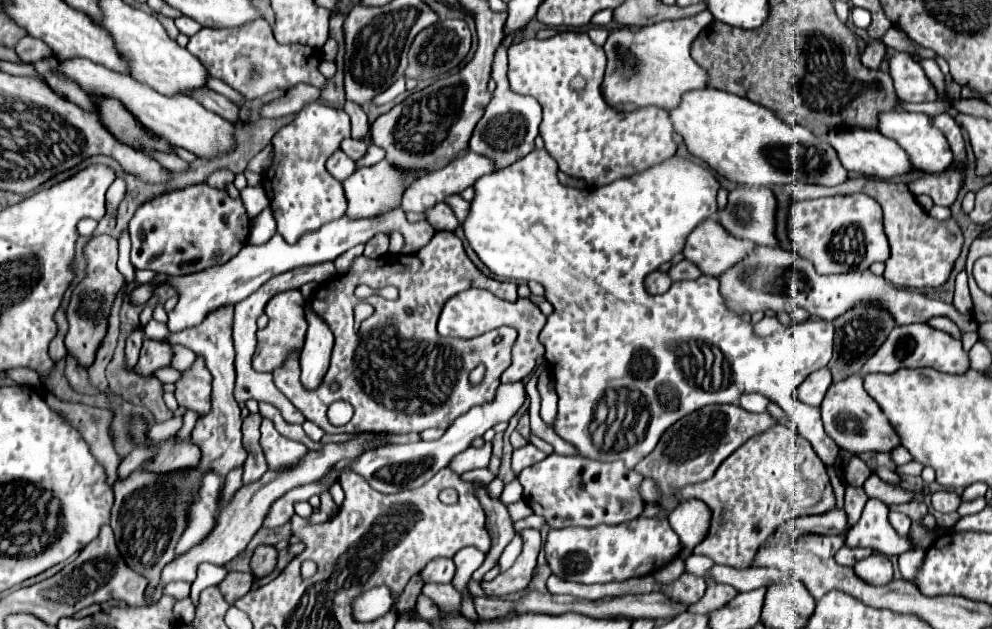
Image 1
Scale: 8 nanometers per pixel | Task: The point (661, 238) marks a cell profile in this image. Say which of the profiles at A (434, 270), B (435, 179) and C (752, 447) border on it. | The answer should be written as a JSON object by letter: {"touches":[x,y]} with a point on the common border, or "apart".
{"A":{"touches":[507,280]},"B":{"touches":[481,176]},"C":{"touches":[811,445]}}

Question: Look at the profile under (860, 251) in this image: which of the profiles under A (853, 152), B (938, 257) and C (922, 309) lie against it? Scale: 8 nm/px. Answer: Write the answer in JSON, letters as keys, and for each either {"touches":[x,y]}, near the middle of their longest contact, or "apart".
{"A":"apart","B":{"touches":[867,195]},"C":{"touches":[822,273]}}

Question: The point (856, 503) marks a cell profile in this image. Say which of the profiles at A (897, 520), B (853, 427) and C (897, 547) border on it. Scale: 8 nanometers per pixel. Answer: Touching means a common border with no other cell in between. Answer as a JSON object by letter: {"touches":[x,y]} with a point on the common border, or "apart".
{"A":"apart","B":"apart","C":{"touches":[861,513]}}

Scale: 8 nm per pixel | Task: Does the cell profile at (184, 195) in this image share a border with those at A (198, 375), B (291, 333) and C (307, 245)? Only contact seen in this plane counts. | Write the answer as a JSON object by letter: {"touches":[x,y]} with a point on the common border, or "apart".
{"A":"apart","B":"apart","C":{"touches":[208,267]}}

